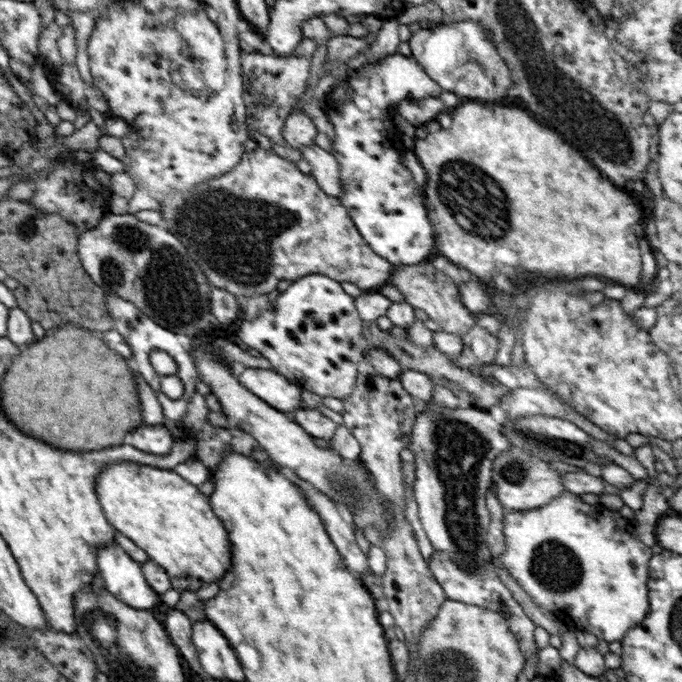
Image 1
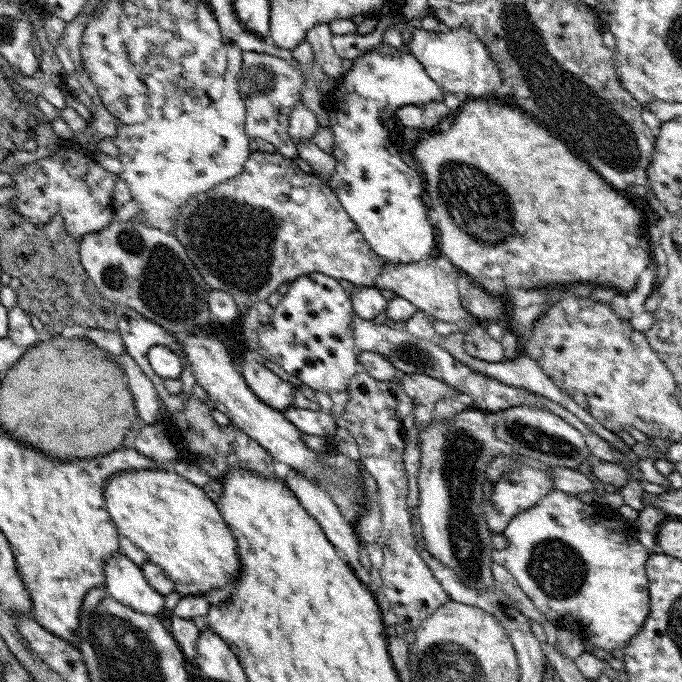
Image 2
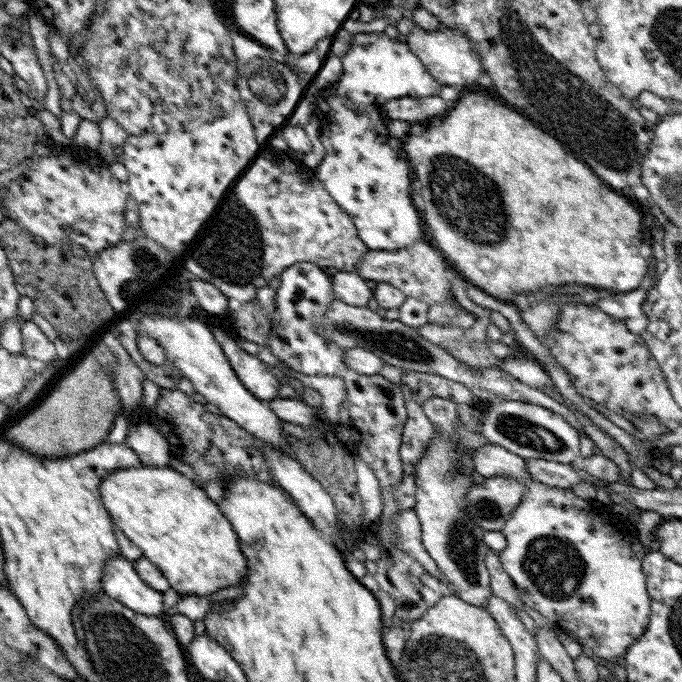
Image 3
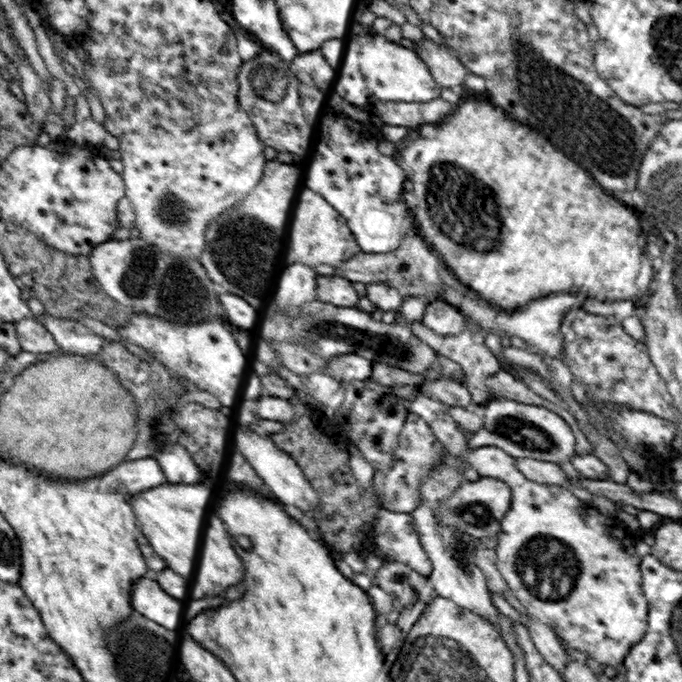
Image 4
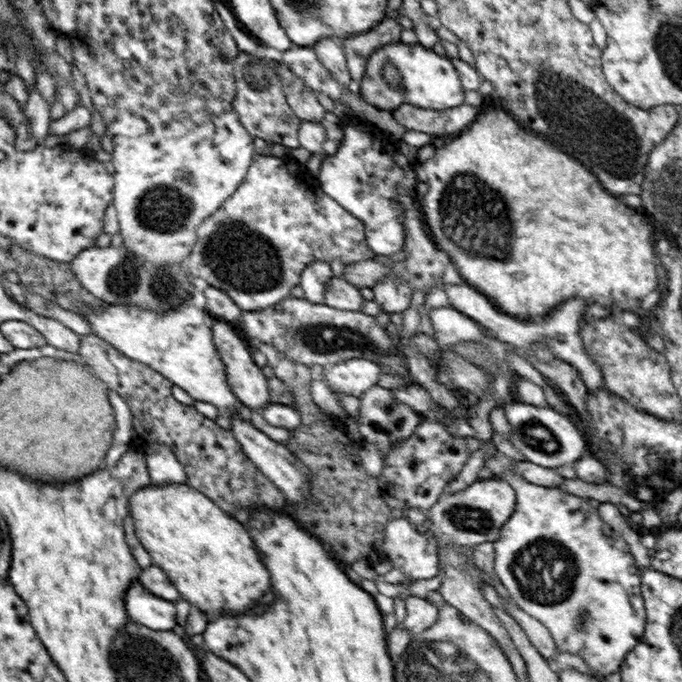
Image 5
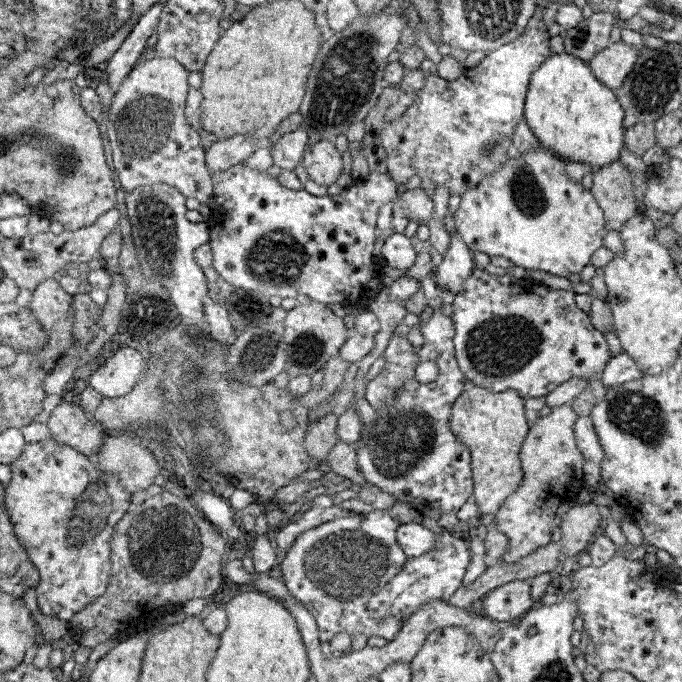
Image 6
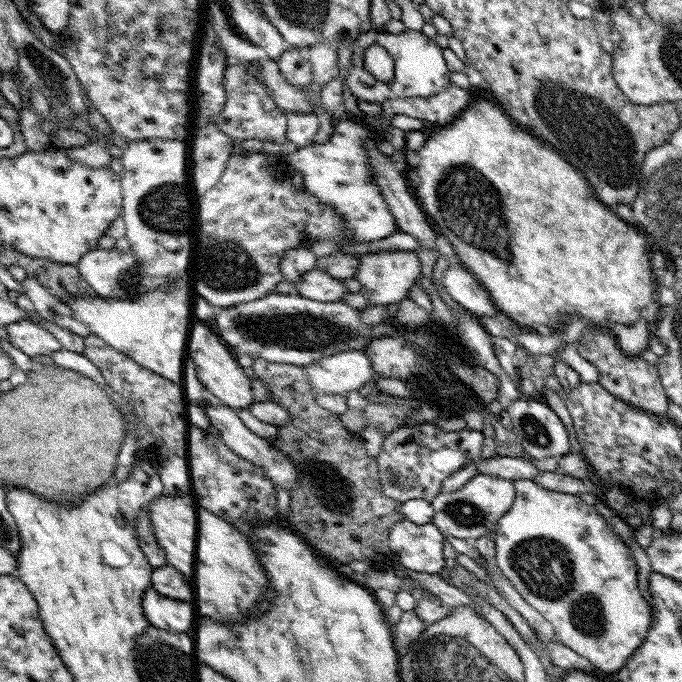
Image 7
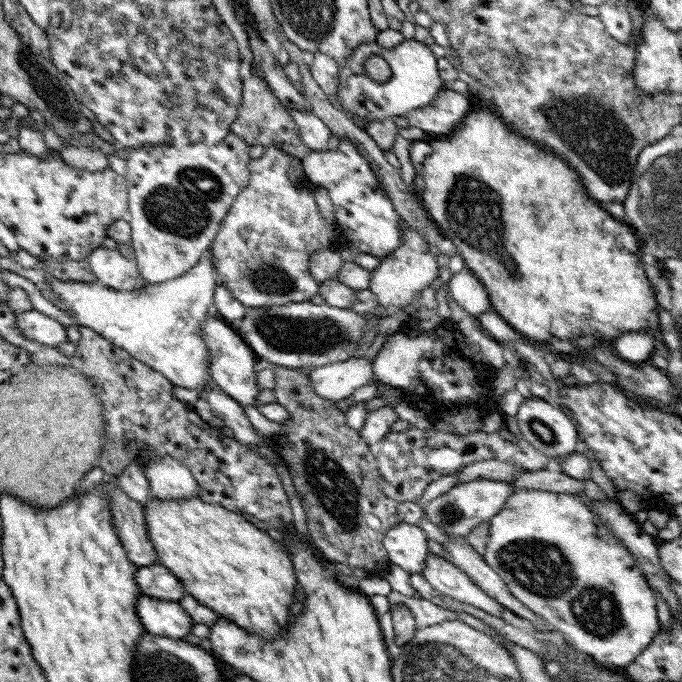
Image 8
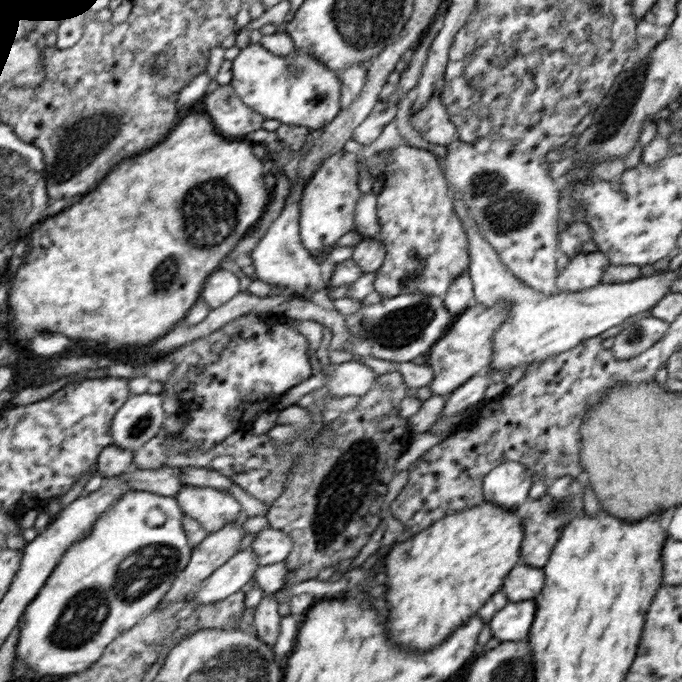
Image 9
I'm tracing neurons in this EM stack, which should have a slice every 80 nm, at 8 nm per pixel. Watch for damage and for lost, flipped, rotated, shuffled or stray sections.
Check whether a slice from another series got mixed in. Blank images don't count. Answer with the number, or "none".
6

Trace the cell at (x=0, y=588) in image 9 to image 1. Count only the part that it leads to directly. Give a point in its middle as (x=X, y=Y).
(x=676, y=534)

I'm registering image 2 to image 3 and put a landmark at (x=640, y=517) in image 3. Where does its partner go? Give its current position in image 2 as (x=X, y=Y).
(x=643, y=519)

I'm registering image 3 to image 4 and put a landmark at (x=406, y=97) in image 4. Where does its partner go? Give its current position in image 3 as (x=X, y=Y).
(x=412, y=93)

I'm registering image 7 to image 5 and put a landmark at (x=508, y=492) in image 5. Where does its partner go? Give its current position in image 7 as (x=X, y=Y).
(x=506, y=487)

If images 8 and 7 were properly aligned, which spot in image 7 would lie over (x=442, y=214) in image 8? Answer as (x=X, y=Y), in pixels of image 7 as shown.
(x=433, y=204)

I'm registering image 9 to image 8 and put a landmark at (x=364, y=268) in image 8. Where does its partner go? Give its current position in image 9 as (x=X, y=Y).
(x=330, y=267)

